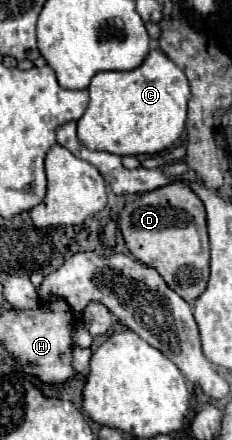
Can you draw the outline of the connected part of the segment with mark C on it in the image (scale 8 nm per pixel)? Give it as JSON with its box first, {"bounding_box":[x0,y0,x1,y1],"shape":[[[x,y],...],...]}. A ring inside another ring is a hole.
{"bounding_box":[77,51,189,155],"shape":[[[151,51],[133,71],[101,71],[91,79],[89,105],[77,121],[77,139],[91,151],[155,155],[173,147],[185,131],[189,81],[163,53]]]}

